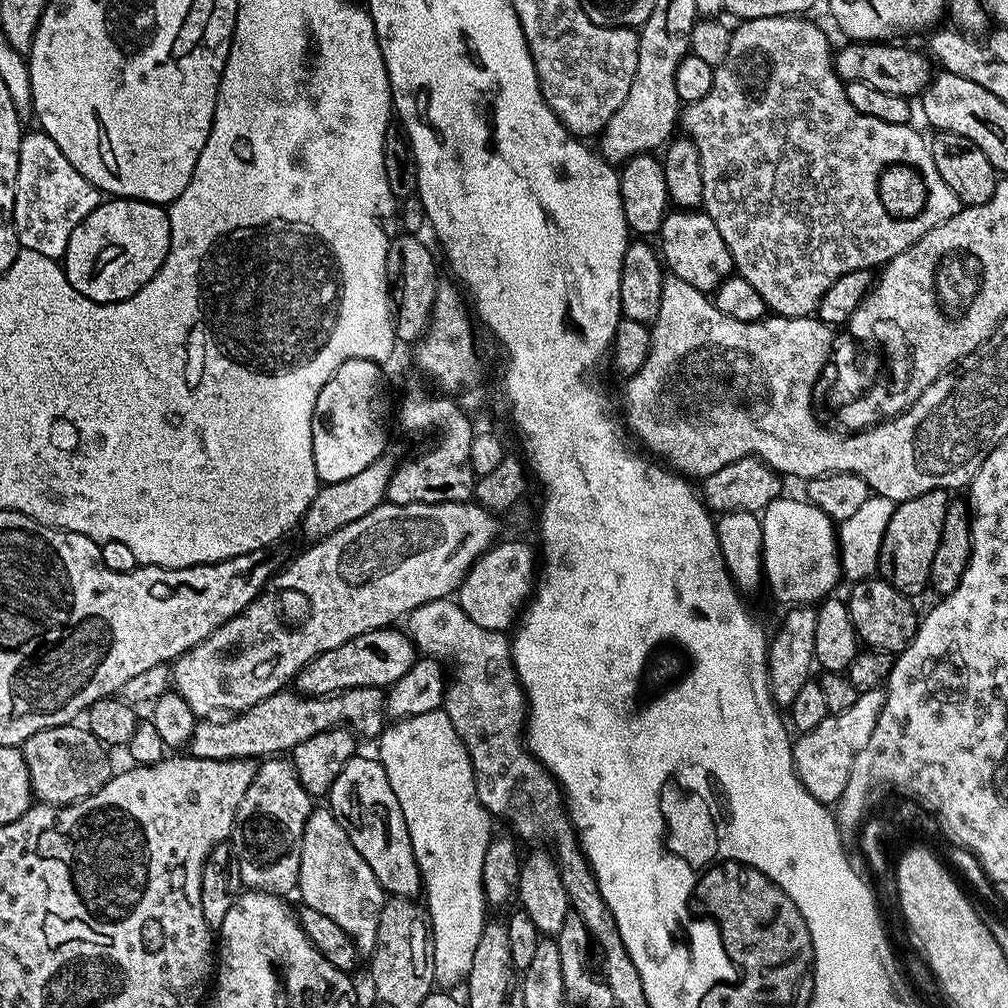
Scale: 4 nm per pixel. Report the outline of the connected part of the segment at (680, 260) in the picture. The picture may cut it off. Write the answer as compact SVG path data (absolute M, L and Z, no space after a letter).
M672 210L664 217L658 233L658 252L673 276L690 282L698 291L705 294L715 293L716 288L727 276L733 275L732 255L718 234L718 226L703 210Z

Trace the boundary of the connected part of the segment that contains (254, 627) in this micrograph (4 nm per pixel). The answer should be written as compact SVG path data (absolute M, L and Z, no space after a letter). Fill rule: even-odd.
M385 502L379 504L377 508L370 510L370 514L366 514L366 518L358 518L358 522L350 522L350 526L342 526L342 530L334 530L334 534L308 546L308 549L284 573L282 573L283 571L279 573L280 580L279 576L273 579L268 587L260 593L258 599L250 602L250 606L246 606L246 610L242 610L242 614L230 618L218 630L214 630L214 634L205 638L202 643L195 644L188 652L182 653L170 668L170 680L174 685L174 690L188 703L190 710L198 718L212 718L217 714L245 712L250 706L270 698L276 692L285 691L290 682L295 681L297 674L321 652L334 650L338 646L342 646L342 642L350 642L350 638L354 638L358 634L366 634L370 630L395 625L399 616L400 619L407 617L409 612L426 602L451 597L459 589L474 561L485 550L497 543L496 520L497 517L493 513L486 511L482 505L475 502L438 502L437 504L389 504ZM288 596L304 596L305 602L308 603L308 613L300 612L295 618L292 613L288 612Z

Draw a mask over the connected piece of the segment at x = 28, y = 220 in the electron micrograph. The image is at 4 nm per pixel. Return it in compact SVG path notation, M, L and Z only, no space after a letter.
M42 130L25 131L20 137L18 150L18 182L14 194L14 226L16 237L23 250L34 250L34 254L46 254L46 258L59 261L63 257L66 246L70 242L70 234L74 234L74 226L82 222L102 202L100 189L95 188L58 150L58 146Z

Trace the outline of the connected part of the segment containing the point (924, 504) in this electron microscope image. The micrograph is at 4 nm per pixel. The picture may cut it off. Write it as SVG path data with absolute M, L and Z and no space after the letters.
M939 488L926 490L926 494L918 494L918 498L901 500L895 505L882 535L878 572L887 584L906 597L917 598L929 591L930 566L934 563L938 542L942 542L942 522L946 522L949 503L949 493Z

